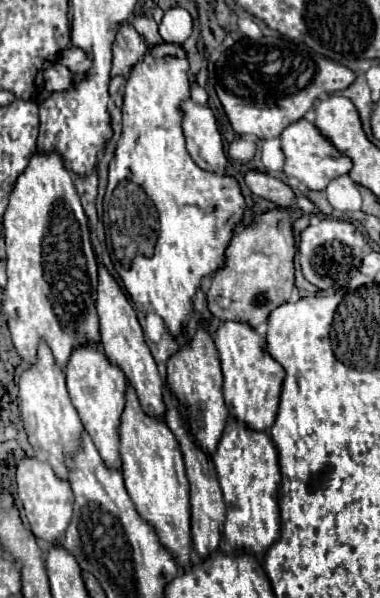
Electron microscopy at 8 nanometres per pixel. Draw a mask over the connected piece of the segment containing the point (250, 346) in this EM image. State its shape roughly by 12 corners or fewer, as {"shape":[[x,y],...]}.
{"shape":[[221,323],[229,415],[267,431],[277,415],[283,367],[265,337]]}

